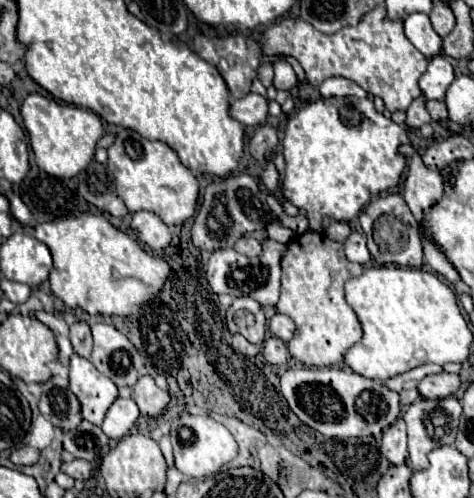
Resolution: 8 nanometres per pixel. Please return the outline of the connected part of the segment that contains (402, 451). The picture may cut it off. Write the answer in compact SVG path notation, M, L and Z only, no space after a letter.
M396 419L382 437L380 453L392 465L404 465L408 461L408 445L406 445L406 425L402 419Z

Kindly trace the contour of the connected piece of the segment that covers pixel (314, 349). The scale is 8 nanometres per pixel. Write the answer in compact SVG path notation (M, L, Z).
M306 231L288 243L282 259L282 293L276 309L296 323L296 333L288 341L294 359L308 367L336 365L342 363L346 349L360 341L360 321L344 299L344 283L362 271L362 265L344 257L344 245L328 239L324 233Z

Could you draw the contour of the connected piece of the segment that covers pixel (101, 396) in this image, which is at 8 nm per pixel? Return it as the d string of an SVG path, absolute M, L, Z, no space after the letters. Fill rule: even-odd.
M80 355L70 357L70 391L78 397L82 417L94 425L102 425L102 419L110 405L118 397L118 387L112 379L104 377L88 359Z

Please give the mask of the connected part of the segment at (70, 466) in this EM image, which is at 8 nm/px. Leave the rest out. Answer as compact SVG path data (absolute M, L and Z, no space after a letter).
M74 459L70 463L62 463L62 471L68 473L70 477L74 477L74 479L86 481L90 477L90 473L92 473L92 463L84 461L84 459Z

